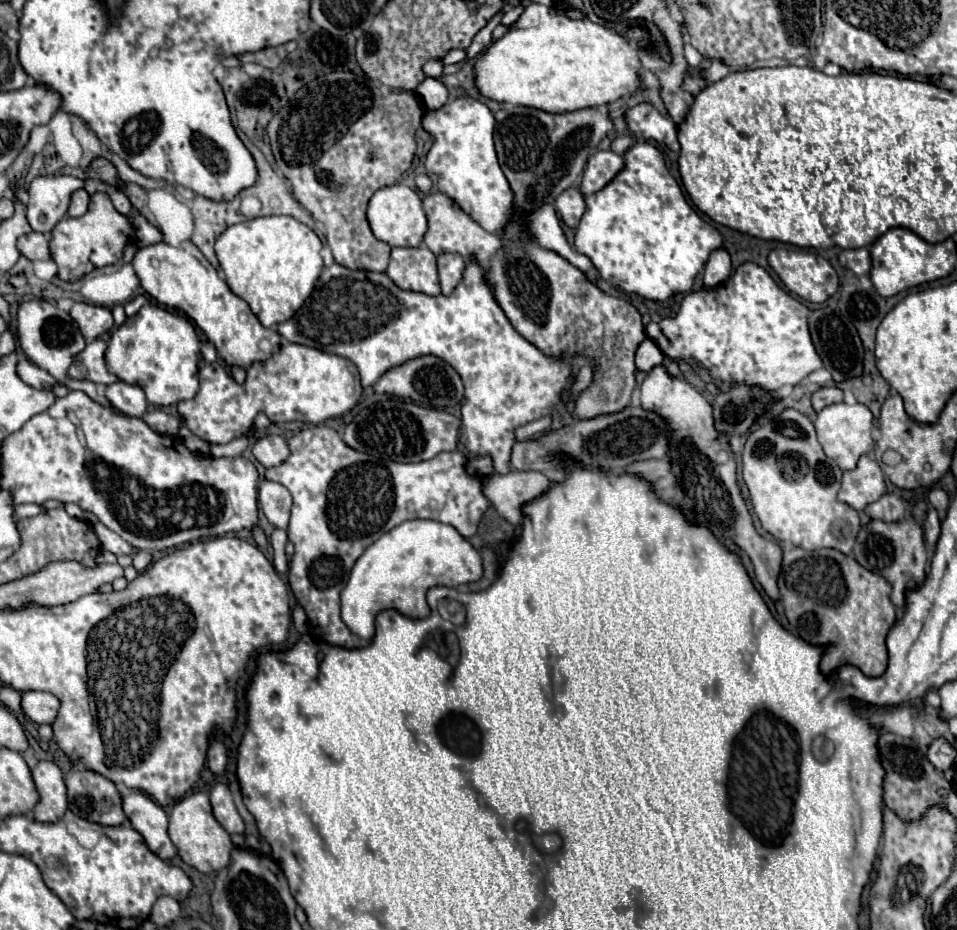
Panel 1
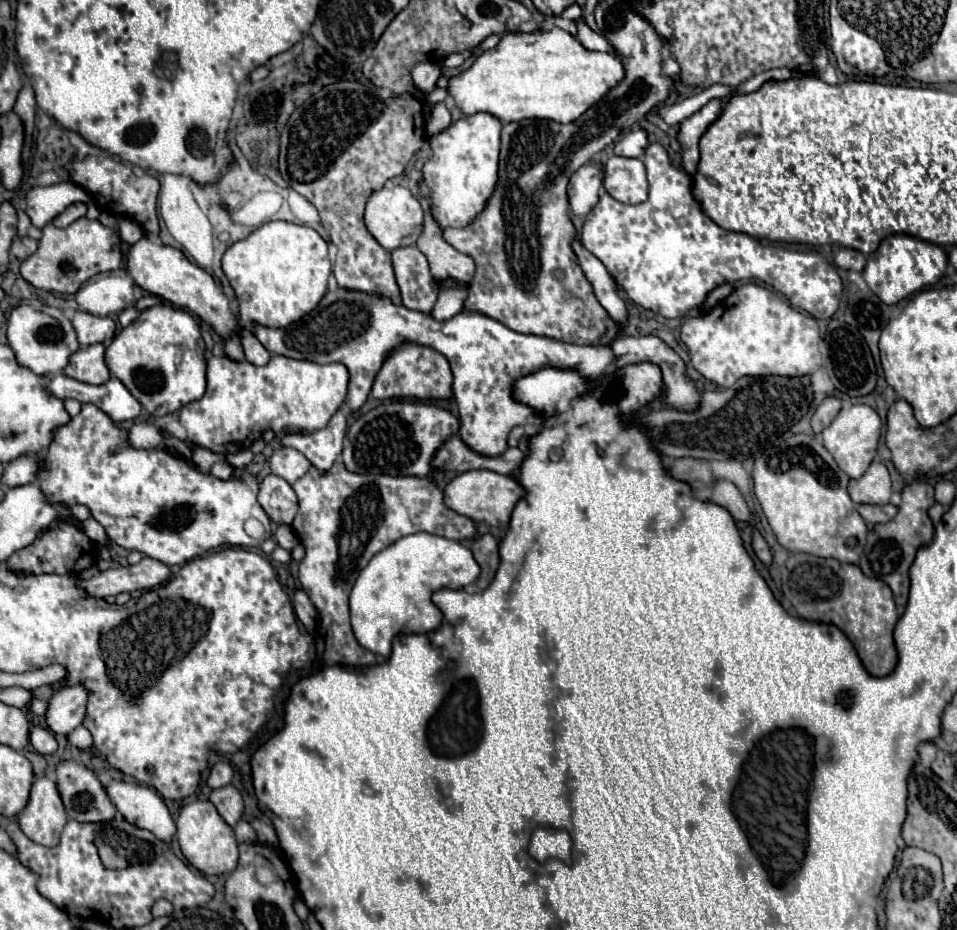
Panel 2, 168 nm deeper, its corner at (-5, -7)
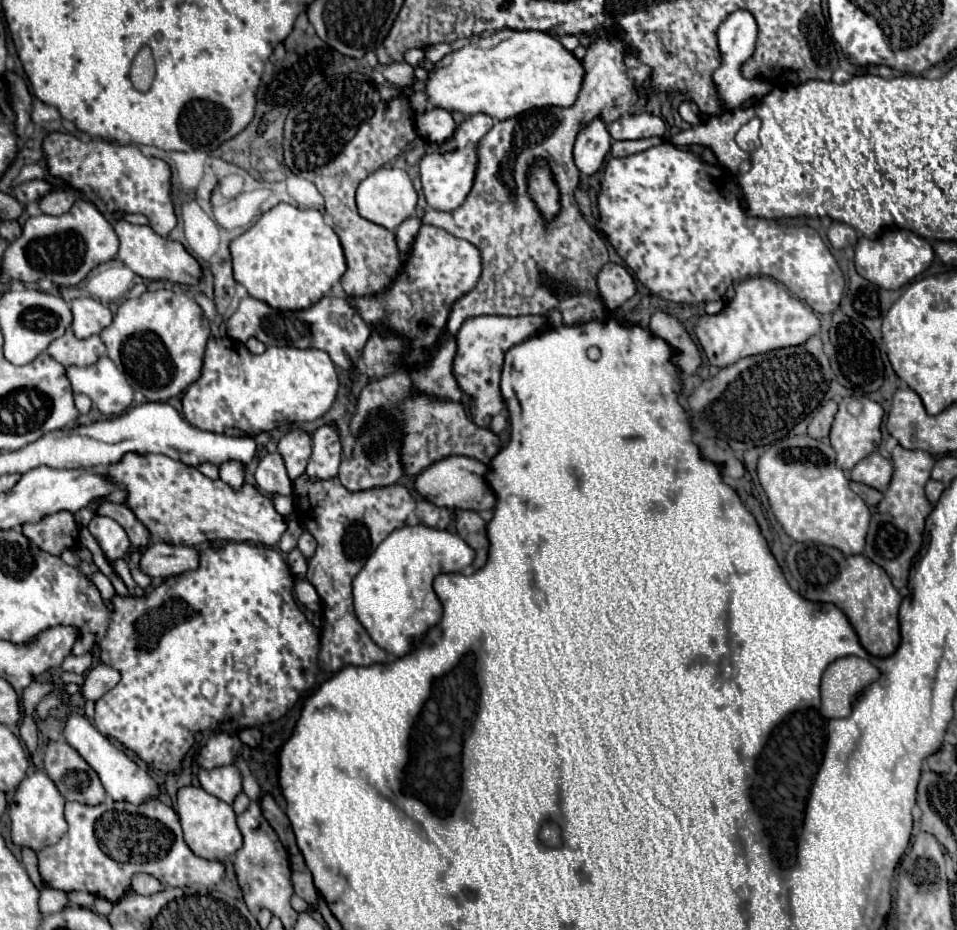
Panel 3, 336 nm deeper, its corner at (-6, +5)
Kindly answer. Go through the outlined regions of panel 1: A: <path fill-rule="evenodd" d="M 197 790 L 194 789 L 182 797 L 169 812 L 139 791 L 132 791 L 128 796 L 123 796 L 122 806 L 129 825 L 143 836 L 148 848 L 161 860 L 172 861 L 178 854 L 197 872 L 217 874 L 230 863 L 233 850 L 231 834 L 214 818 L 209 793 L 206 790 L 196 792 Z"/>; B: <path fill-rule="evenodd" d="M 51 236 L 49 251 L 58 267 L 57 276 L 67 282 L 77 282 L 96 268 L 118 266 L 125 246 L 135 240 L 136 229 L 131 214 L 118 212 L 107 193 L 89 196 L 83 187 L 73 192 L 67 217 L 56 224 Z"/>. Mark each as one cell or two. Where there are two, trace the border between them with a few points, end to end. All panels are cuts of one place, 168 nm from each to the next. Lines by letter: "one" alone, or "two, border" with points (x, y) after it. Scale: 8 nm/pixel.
A: two, border (168, 812), (167, 833), (177, 853)
B: two, border (91, 196), (88, 200), (87, 209), (82, 215), (67, 217)

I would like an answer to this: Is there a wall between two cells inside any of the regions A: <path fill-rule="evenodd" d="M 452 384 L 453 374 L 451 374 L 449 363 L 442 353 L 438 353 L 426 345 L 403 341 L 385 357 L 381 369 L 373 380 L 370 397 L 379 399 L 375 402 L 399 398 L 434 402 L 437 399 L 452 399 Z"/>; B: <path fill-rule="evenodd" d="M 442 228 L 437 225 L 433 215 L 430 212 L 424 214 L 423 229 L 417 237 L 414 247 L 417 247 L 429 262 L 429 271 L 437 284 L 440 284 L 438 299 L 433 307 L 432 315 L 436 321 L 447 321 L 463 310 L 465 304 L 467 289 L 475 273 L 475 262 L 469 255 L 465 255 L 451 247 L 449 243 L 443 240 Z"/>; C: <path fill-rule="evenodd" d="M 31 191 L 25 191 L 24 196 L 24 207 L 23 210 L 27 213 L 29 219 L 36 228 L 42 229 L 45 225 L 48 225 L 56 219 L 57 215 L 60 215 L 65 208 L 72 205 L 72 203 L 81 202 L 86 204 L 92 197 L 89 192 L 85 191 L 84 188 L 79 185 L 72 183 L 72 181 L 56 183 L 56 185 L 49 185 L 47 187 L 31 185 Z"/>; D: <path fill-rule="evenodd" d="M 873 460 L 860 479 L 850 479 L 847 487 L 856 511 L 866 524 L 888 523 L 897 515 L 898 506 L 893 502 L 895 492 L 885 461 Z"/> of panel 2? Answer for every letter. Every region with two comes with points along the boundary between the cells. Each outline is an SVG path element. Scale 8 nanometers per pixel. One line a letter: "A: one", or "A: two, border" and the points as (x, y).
A: one
B: two, border (440, 284), (444, 280), (452, 279), (467, 286)
C: one
D: two, border (892, 501), (890, 500), (884, 504), (862, 502), (856, 506)

